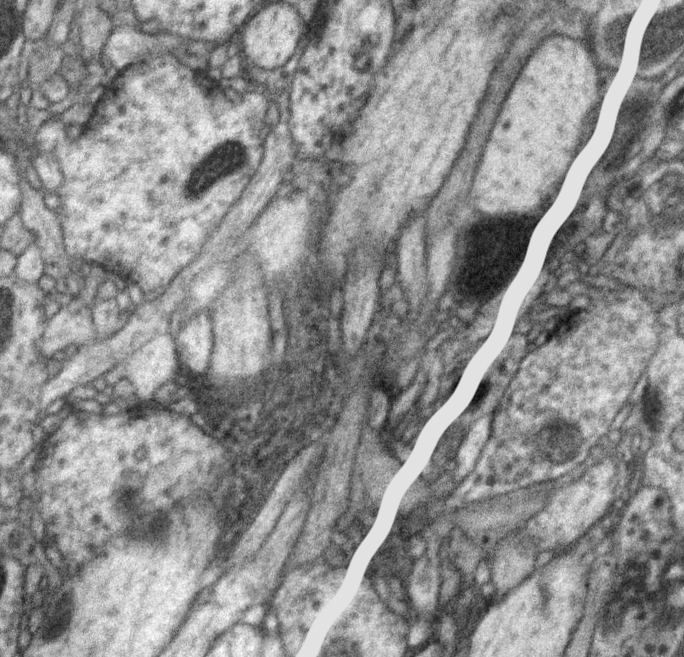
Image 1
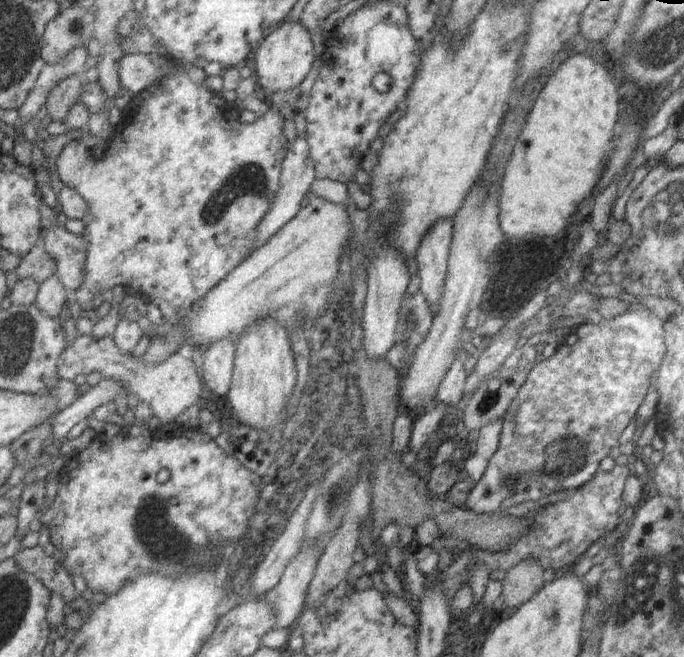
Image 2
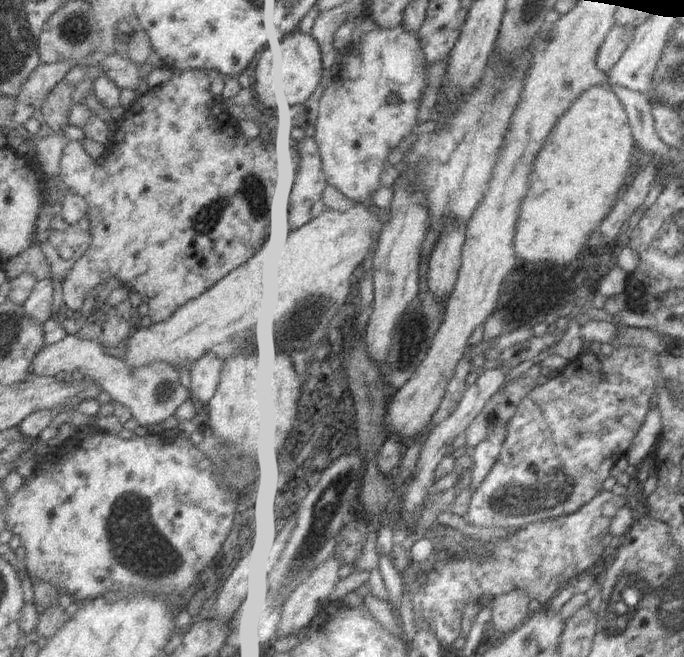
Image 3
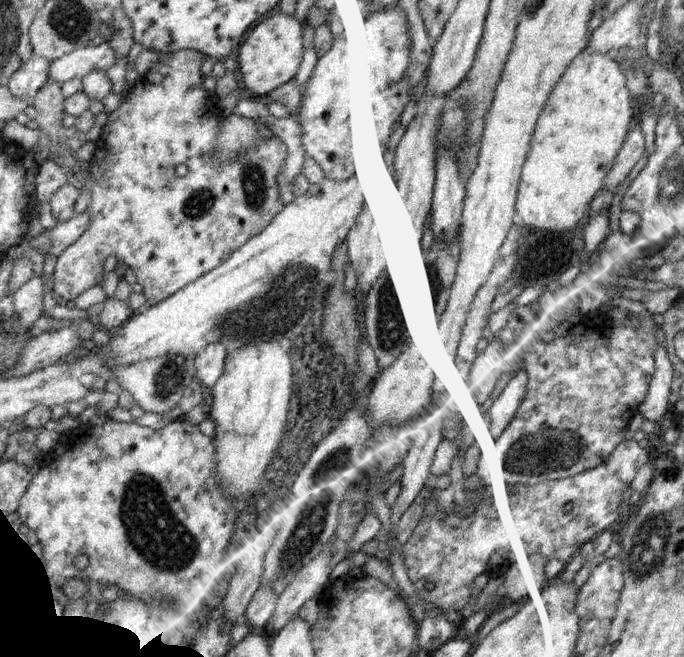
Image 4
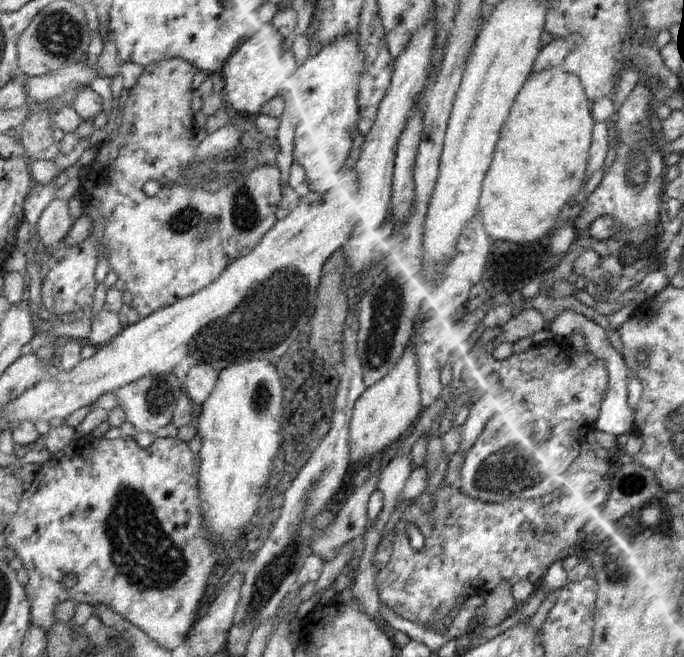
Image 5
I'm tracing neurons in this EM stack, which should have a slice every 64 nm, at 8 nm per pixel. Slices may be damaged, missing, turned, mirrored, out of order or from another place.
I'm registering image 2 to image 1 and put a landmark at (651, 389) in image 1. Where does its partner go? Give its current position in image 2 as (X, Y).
(662, 400)

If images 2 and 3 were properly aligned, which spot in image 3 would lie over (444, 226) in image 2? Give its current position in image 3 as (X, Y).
(457, 244)

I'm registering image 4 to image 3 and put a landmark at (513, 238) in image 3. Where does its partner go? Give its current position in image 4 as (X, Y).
(512, 202)

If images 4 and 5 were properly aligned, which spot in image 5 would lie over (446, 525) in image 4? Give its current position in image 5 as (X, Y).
(423, 544)

